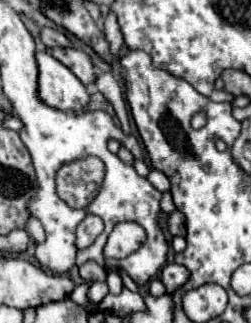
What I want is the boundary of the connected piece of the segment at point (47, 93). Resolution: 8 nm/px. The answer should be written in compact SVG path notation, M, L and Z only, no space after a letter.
M49 52L35 54L39 68L37 94L39 98L57 110L83 110L89 104L87 88L77 82L77 76L57 62Z

